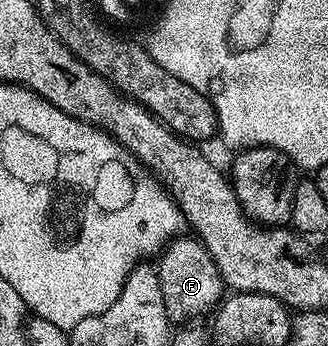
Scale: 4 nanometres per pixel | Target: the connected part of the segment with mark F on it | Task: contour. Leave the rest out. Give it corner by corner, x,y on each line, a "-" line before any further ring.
193,235
175,237
157,258
156,268
162,284
166,316
171,322
190,323
195,319
202,319
198,317
204,316
206,312
209,314
223,300
224,286
220,271
210,252

